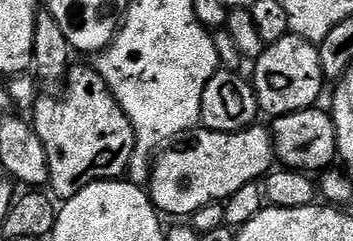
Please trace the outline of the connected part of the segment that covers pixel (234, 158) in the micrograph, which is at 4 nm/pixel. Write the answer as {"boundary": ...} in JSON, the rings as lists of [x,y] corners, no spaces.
{"boundary":[[[197,126],[191,132],[184,133],[171,146],[165,147],[155,157],[150,168],[150,173],[152,172],[150,195],[157,212],[165,217],[190,218],[198,210],[202,210],[202,206],[219,204],[228,200],[230,194],[242,190],[242,186],[255,184],[267,176],[274,164],[272,134],[267,127],[260,127],[243,128],[240,132],[215,132],[209,128]]]}

